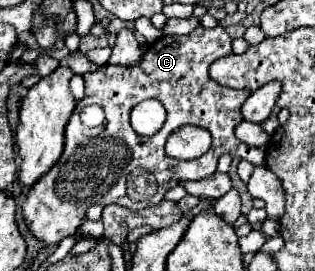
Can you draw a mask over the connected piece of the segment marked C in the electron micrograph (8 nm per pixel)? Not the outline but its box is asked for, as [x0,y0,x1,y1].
[22,27,266,243]

